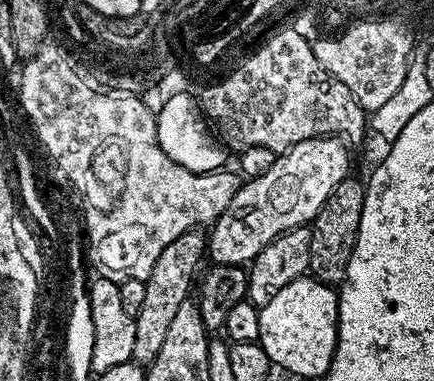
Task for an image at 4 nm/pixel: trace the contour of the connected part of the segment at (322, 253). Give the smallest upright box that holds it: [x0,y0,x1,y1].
[309,178,366,285]

